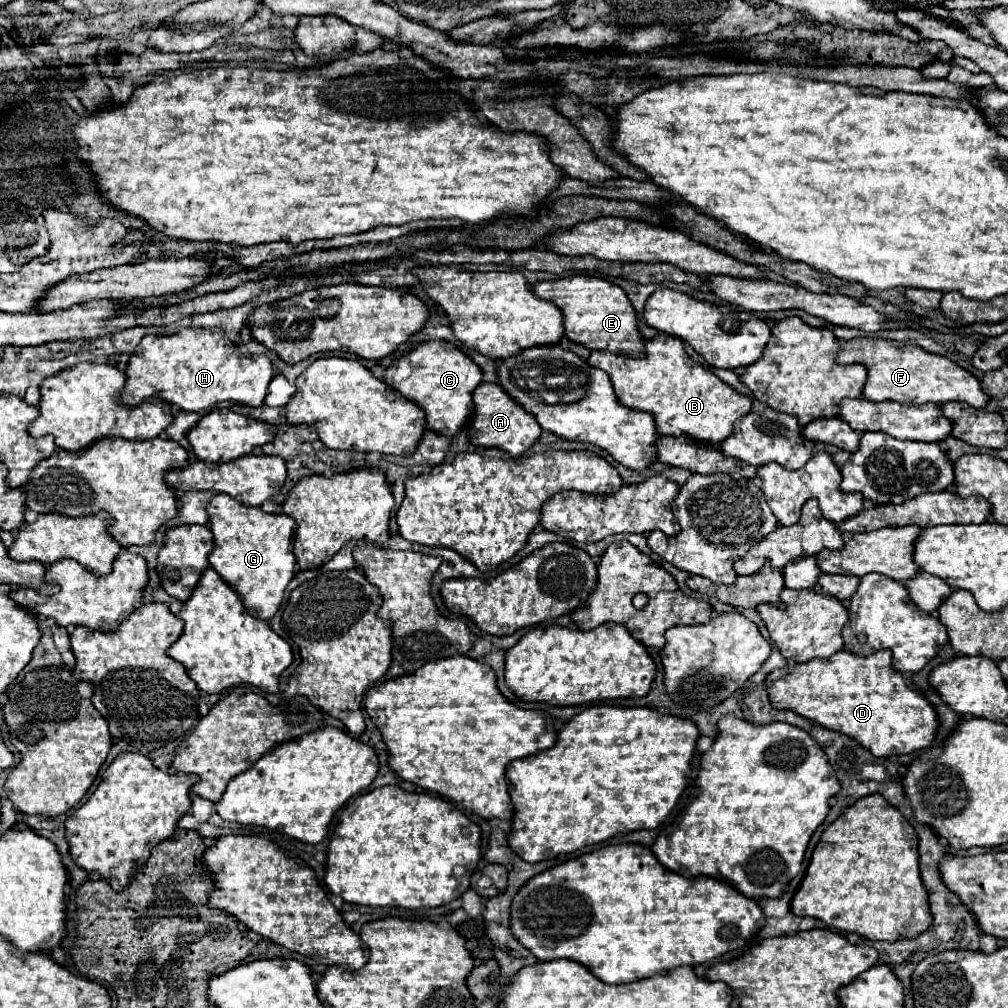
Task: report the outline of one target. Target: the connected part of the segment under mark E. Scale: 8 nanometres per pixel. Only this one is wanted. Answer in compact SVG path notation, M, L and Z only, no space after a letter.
M575 274L567 278L537 282L533 292L561 308L565 316L565 336L569 340L583 344L589 350L609 350L627 358L645 356L645 340L637 328L637 312L621 286L605 278Z

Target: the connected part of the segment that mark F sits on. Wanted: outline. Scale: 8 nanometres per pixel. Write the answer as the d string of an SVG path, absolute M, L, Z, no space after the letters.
M855 338L849 342L841 342L837 362L867 366L869 376L863 388L863 398L873 402L895 400L907 406L919 406L923 402L947 404L957 400L967 402L973 408L985 408L989 402L989 396L979 388L979 380L969 370L957 366L945 356L927 352L917 344L897 344L883 338Z

